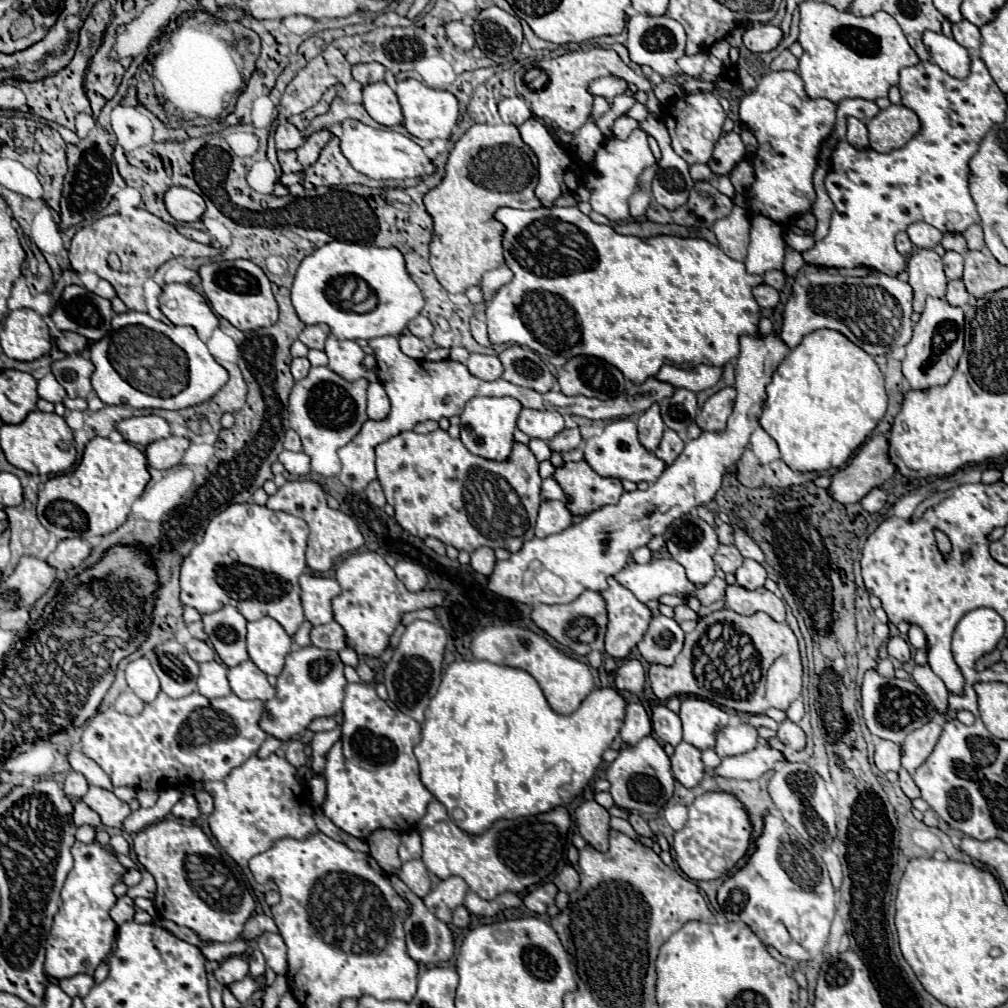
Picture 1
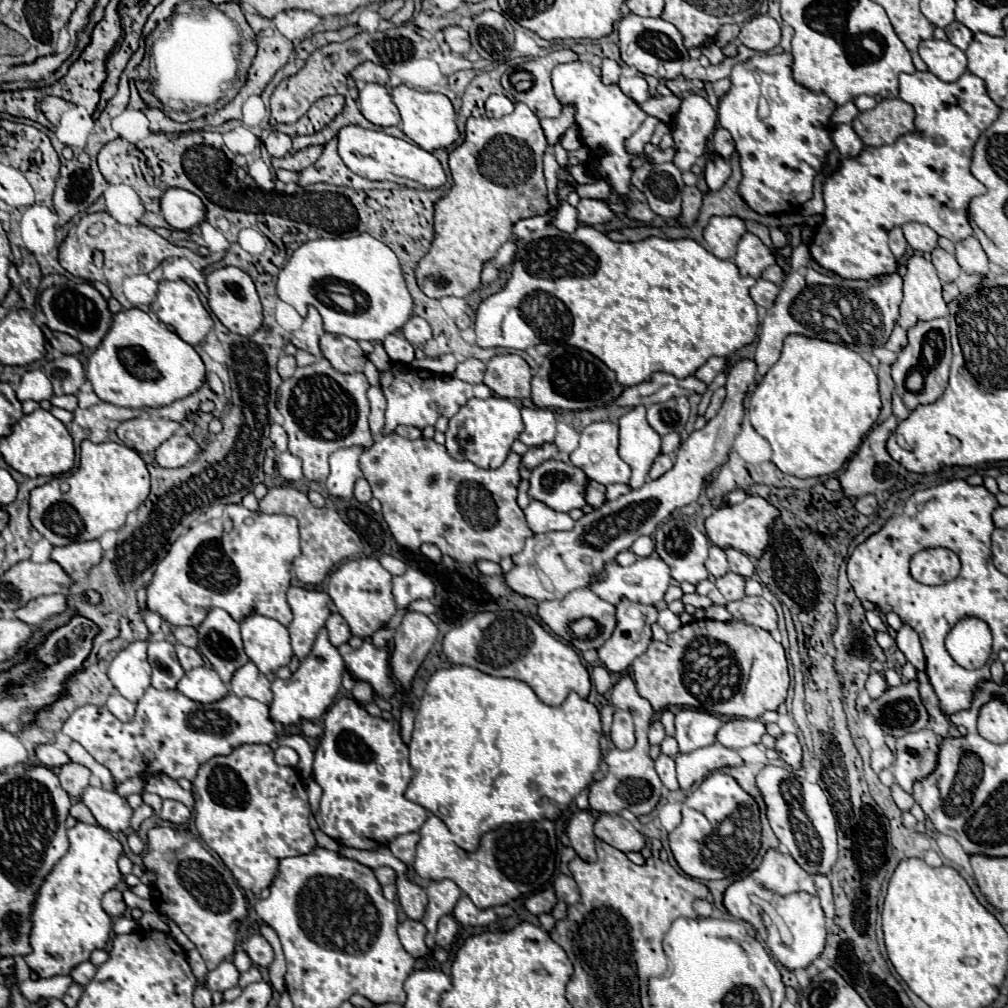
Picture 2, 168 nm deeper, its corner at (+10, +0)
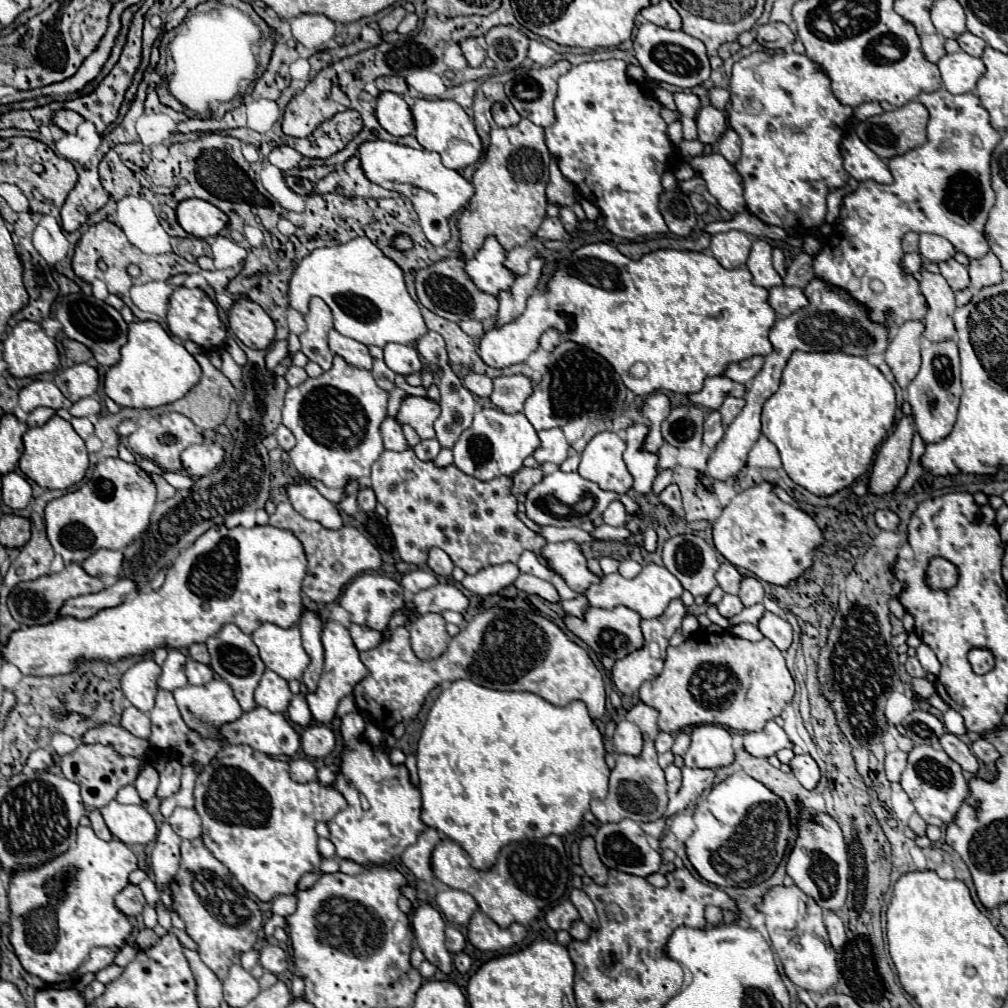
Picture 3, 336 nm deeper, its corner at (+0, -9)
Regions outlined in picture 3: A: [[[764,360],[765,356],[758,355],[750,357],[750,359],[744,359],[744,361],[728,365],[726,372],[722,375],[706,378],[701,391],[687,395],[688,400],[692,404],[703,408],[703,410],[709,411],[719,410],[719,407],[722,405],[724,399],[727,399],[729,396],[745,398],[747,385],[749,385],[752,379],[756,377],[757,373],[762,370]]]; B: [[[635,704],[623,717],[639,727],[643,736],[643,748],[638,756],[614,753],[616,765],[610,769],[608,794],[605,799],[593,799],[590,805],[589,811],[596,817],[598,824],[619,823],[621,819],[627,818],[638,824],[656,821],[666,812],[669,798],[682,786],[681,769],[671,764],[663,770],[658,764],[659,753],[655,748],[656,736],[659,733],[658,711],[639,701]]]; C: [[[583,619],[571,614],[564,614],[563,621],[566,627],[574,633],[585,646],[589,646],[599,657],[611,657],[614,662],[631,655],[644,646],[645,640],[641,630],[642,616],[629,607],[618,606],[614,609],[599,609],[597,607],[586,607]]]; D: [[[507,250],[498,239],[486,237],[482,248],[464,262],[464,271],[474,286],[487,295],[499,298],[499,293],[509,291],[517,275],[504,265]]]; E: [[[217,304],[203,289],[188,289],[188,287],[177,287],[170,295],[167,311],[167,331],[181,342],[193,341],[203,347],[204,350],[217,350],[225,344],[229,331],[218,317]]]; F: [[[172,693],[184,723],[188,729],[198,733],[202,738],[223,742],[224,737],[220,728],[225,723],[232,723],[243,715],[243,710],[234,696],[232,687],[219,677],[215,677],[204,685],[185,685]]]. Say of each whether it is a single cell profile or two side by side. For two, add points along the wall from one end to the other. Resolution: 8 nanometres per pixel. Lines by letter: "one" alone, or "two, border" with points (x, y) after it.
A: two, border (722, 374), (734, 380), (746, 386)
B: two, border (664, 770), (666, 792), (670, 796)
C: one
D: one
E: one
F: one

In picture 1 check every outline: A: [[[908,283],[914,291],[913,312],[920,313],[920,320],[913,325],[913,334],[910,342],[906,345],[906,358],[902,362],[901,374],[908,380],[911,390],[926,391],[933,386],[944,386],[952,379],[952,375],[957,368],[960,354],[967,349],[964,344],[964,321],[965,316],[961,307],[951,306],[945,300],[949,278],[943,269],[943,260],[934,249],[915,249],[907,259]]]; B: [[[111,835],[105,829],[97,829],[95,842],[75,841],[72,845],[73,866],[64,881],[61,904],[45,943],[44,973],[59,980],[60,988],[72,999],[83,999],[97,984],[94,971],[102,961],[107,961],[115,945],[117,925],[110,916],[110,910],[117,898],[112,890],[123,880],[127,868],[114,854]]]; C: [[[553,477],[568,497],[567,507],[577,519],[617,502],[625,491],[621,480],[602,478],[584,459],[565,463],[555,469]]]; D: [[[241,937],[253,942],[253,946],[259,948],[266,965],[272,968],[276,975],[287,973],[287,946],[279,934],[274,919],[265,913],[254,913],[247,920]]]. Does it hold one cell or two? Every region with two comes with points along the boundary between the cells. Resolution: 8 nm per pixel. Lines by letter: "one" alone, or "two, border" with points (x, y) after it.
A: two, border (944, 299), (930, 296), (924, 302), (924, 307), (920, 313)
B: two, border (93, 975), (90, 973), (76, 973), (60, 981)
C: one
D: two, border (278, 933), (272, 931), (261, 933), (253, 942)

